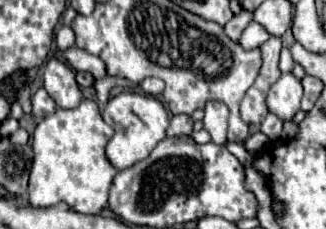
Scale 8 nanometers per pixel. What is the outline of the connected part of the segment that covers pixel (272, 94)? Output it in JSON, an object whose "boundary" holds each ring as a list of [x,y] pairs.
{"boundary":[[[287,72],[281,74],[281,78],[271,86],[267,94],[267,106],[281,120],[291,120],[295,112],[301,108],[301,96],[303,96],[301,80]]]}

